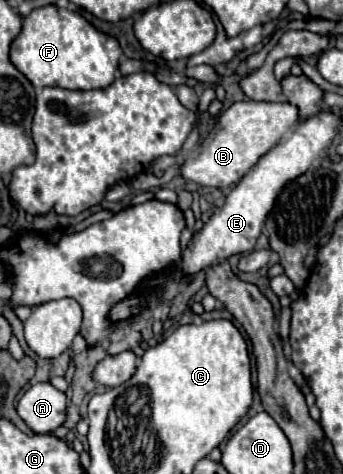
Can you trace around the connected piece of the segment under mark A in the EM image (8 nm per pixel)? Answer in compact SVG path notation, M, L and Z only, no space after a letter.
M40 382L24 392L16 410L34 432L54 432L66 420L66 394L50 382Z

